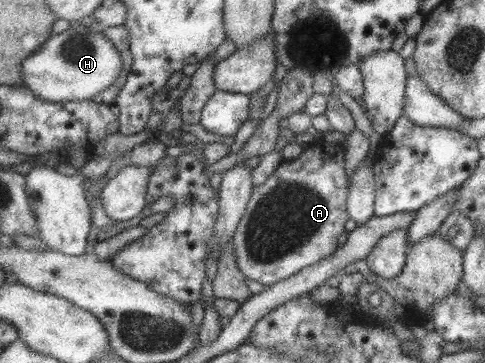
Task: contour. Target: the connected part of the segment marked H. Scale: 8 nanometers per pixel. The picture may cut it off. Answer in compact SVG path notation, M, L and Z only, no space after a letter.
M87 24L74 25L47 38L37 51L20 63L22 85L39 99L51 103L90 99L107 87L120 72L120 57L100 32L89 32Z

